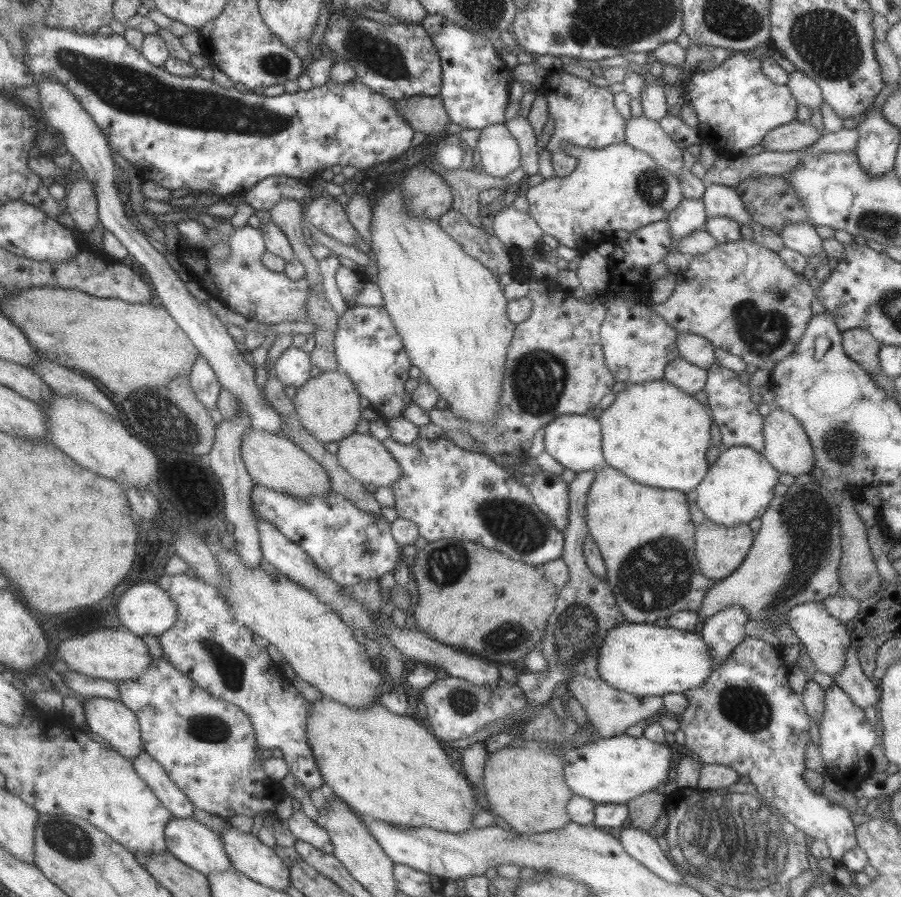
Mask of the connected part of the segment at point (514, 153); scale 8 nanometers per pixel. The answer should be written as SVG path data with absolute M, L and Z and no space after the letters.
M504 123L486 126L477 148L483 172L488 175L504 178L521 167L520 146Z

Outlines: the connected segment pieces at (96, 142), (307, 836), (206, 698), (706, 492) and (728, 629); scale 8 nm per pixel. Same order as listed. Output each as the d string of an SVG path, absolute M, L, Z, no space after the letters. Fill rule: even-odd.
M43 78L37 83L39 86L40 103L42 106L42 116L40 120L48 126L52 126L57 134L62 134L64 138L64 146L68 153L74 156L75 160L80 163L82 171L86 179L93 186L97 198L97 211L99 220L103 226L110 230L112 234L127 248L129 254L136 262L140 262L140 266L148 272L152 286L154 286L155 294L161 300L161 305L168 311L168 314L178 323L178 326L188 335L188 338L194 343L208 364L214 369L218 383L228 389L238 401L240 401L245 409L250 413L252 418L251 428L259 431L268 431L283 434L283 420L281 416L275 412L269 405L266 398L260 394L256 386L256 376L254 364L244 361L242 356L242 346L234 341L223 322L216 316L215 312L209 307L207 301L198 301L188 289L186 283L178 275L178 272L172 265L168 263L167 257L160 253L146 238L146 234L130 221L124 211L124 204L118 194L118 182L115 177L117 169L116 162L112 158L112 151L108 145L106 135L98 129L98 125L90 114L86 113L82 104L76 101L74 95L55 78Z
M296 810L287 820L288 830L298 839L310 843L314 848L325 853L333 853L331 836L321 821L314 821L304 811ZM320 822L320 823L319 823Z
M164 658L152 660L150 666L136 678L115 683L119 688L120 701L138 718L143 750L162 765L196 808L226 818L235 814L254 818L260 811L267 815L275 810L276 804L285 793L279 782L265 773L262 761L258 759L258 741L254 726L242 709L202 690Z
M732 446L721 449L715 463L708 467L703 481L695 488L695 503L705 514L705 518L734 528L750 524L760 518L774 498L774 486L778 484L780 473L761 452L749 446Z
M740 606L726 607L720 613L710 617L702 628L702 637L708 649L714 668L724 663L732 651L747 637L744 625L750 617Z

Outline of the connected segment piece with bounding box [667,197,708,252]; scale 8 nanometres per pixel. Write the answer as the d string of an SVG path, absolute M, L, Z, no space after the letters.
M686 198L669 214L667 221L672 231L672 246L670 252L678 252L676 244L678 240L684 240L688 234L696 229L704 228L708 220L704 201L700 199Z

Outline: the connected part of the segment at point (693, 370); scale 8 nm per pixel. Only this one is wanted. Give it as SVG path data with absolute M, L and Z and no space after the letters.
M678 357L668 363L663 378L668 383L684 390L684 393L695 395L705 390L707 370Z

